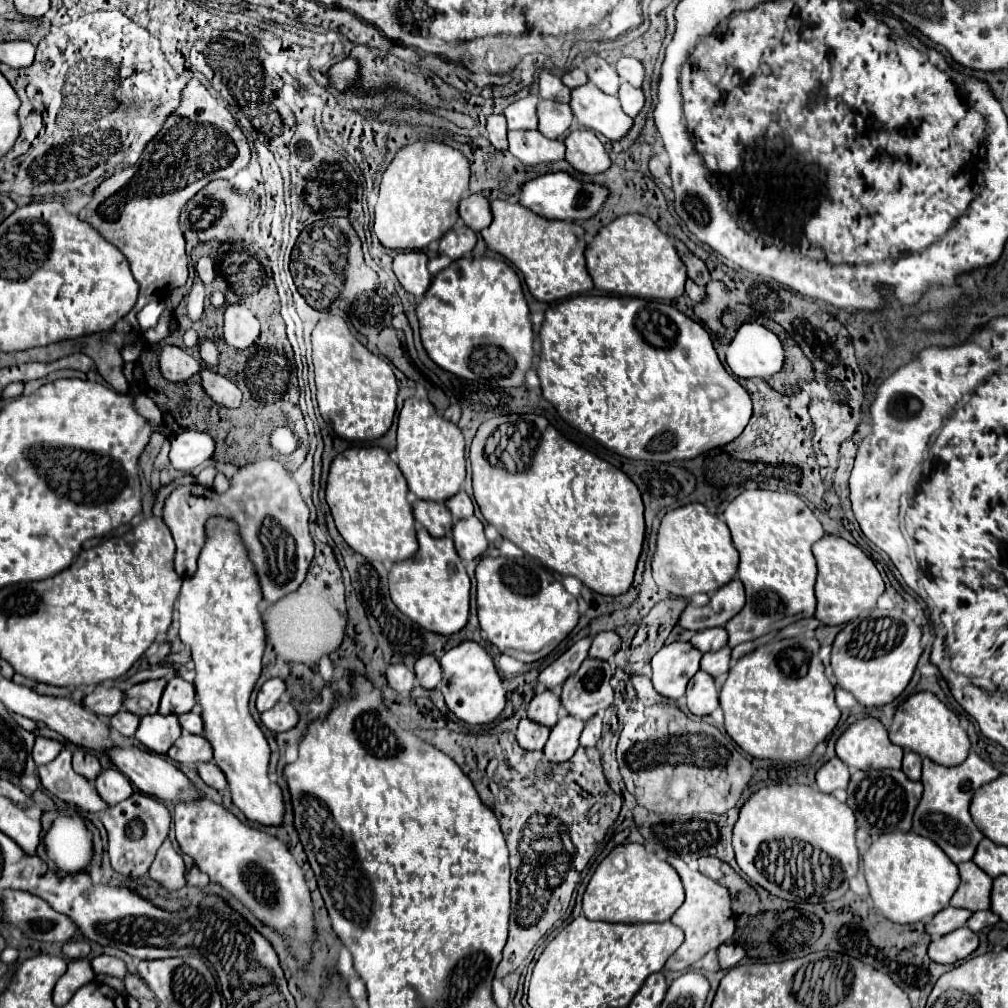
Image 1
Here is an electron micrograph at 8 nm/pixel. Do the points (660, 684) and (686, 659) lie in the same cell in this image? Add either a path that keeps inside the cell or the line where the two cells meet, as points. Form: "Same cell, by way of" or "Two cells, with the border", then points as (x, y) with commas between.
Same cell, by way of (671, 670)

